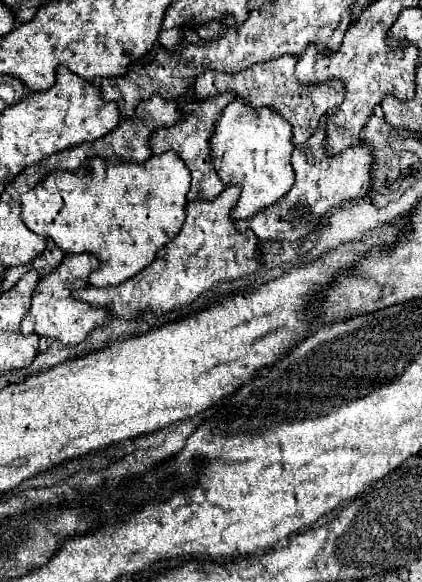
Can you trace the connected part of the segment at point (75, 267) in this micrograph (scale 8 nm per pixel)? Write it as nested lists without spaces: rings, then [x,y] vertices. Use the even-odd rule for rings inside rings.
[[[66,254],[64,260],[60,262],[60,266],[40,280],[40,284],[34,292],[34,298],[32,298],[32,306],[22,320],[20,332],[22,334],[32,334],[34,332],[38,336],[58,340],[66,346],[76,346],[94,328],[100,328],[110,318],[110,308],[92,306],[88,302],[72,298],[72,290],[88,286],[88,276],[90,276],[90,272],[98,270],[98,266],[100,266],[100,260],[92,254]]]

